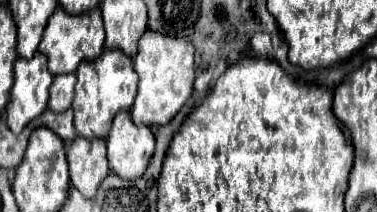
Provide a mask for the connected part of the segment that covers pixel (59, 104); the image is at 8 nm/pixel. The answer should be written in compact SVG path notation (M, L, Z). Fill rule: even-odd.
M74 74L54 76L54 82L52 82L52 88L50 88L50 100L48 100L48 108L52 112L64 112L72 106L74 84L76 84Z

